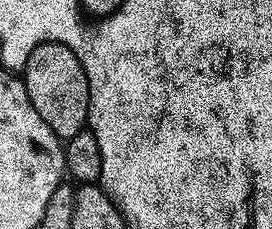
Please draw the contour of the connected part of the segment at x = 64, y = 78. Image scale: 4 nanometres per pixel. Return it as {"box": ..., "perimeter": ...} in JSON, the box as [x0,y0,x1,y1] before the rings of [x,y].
{"box":[22,42,89,141],"perimeter":[[[46,42],[31,51],[22,72],[30,103],[42,121],[61,141],[73,139],[85,130],[89,111],[89,81],[72,50],[58,42]]]}

